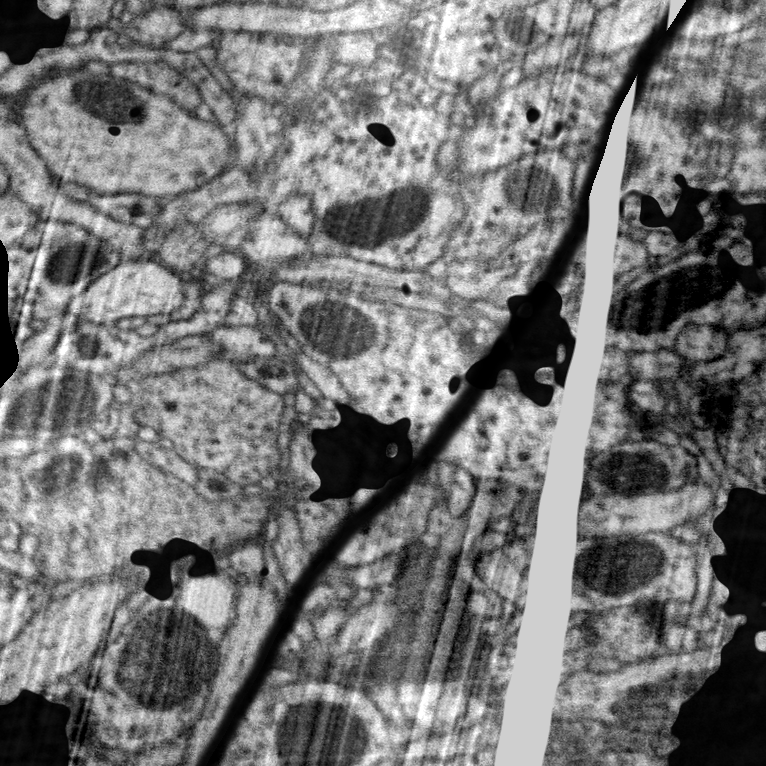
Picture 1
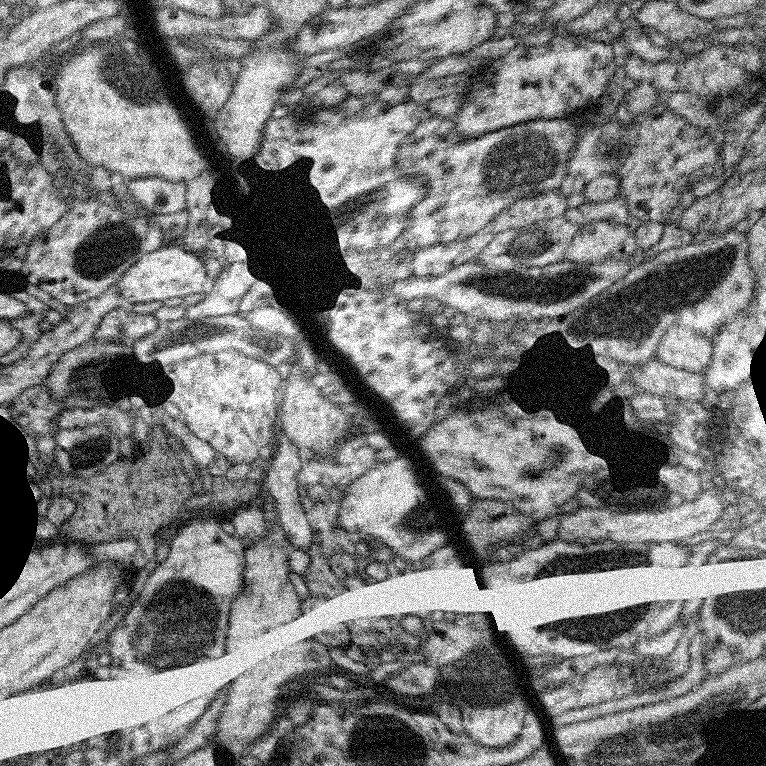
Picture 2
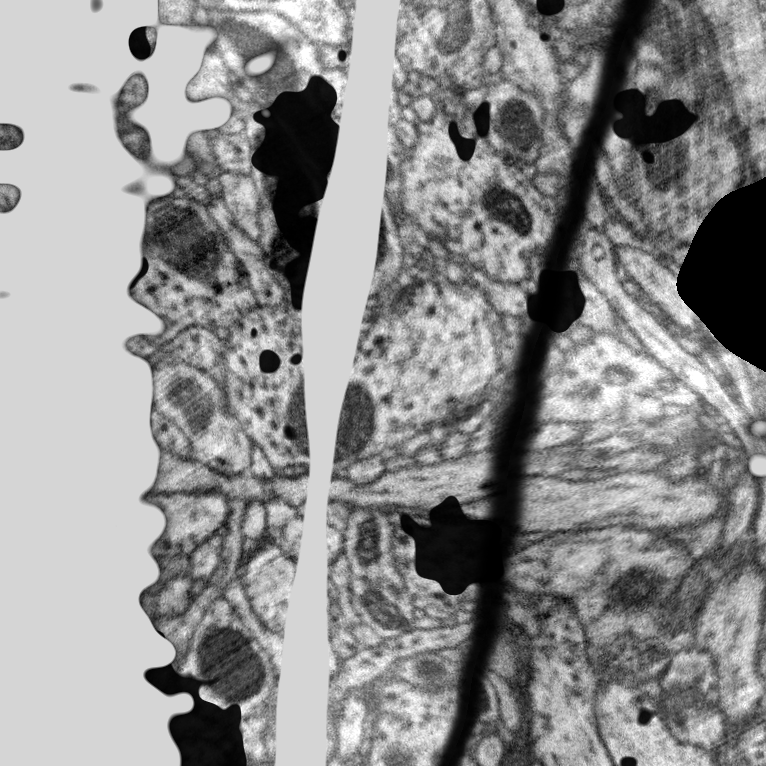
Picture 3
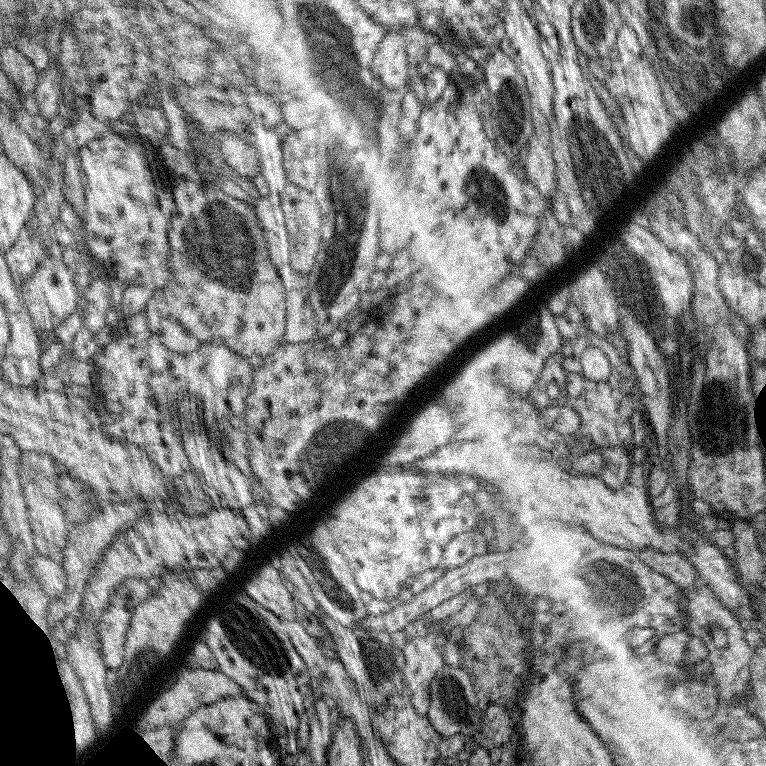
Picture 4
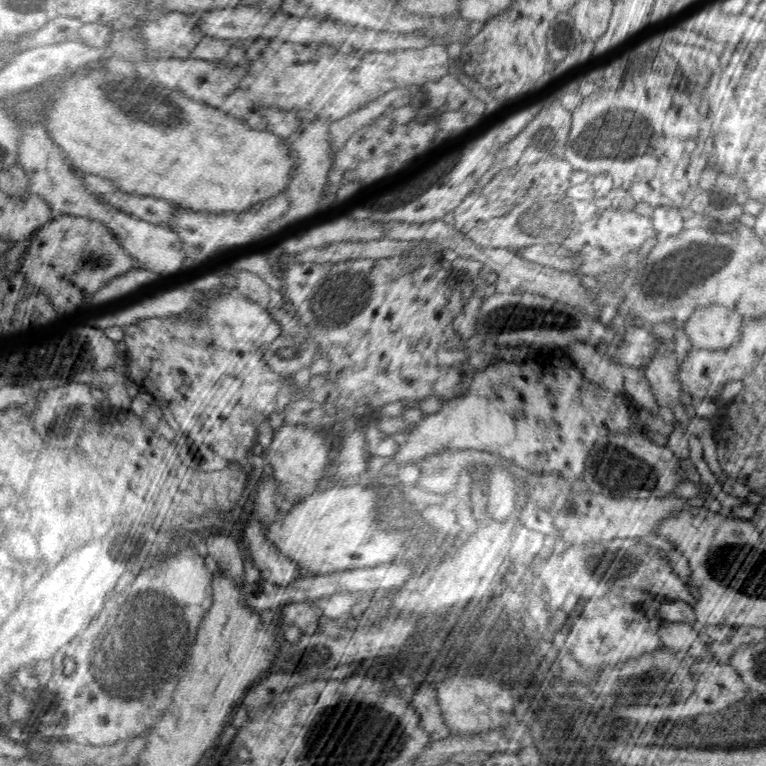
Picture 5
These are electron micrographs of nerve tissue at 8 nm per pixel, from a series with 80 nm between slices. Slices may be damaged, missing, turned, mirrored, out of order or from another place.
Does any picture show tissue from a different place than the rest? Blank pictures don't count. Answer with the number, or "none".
none

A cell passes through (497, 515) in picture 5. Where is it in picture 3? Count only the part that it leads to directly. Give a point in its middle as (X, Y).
(521, 300)

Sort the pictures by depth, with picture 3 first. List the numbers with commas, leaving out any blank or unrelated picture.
3, 4, 2, 1, 5

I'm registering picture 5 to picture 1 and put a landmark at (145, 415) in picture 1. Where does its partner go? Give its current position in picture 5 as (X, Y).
(146, 376)

